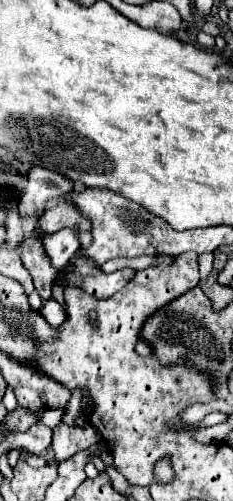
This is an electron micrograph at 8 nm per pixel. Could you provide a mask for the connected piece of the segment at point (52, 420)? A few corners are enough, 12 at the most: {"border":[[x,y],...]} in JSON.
{"border":[[67,408],[47,410],[41,422],[45,426],[57,426],[63,422]]}

